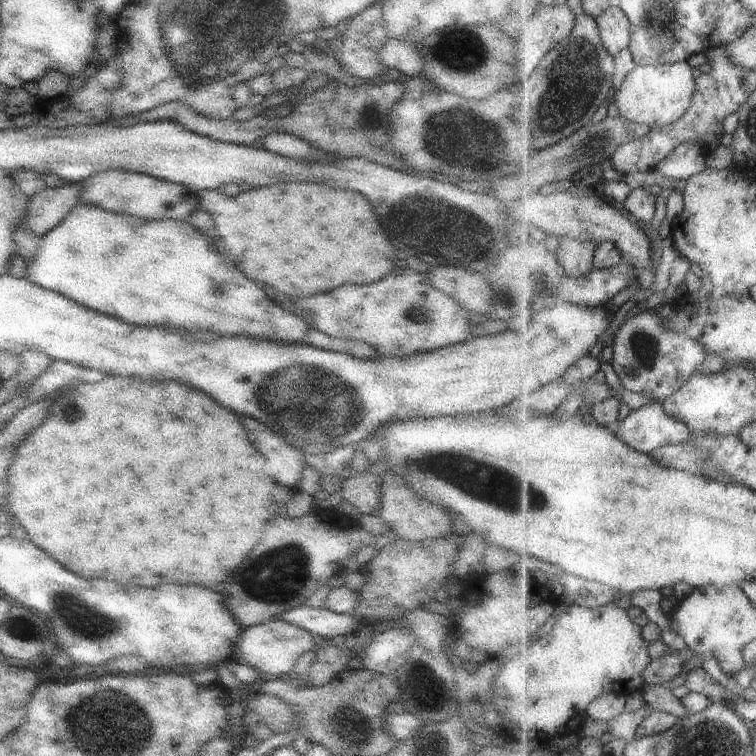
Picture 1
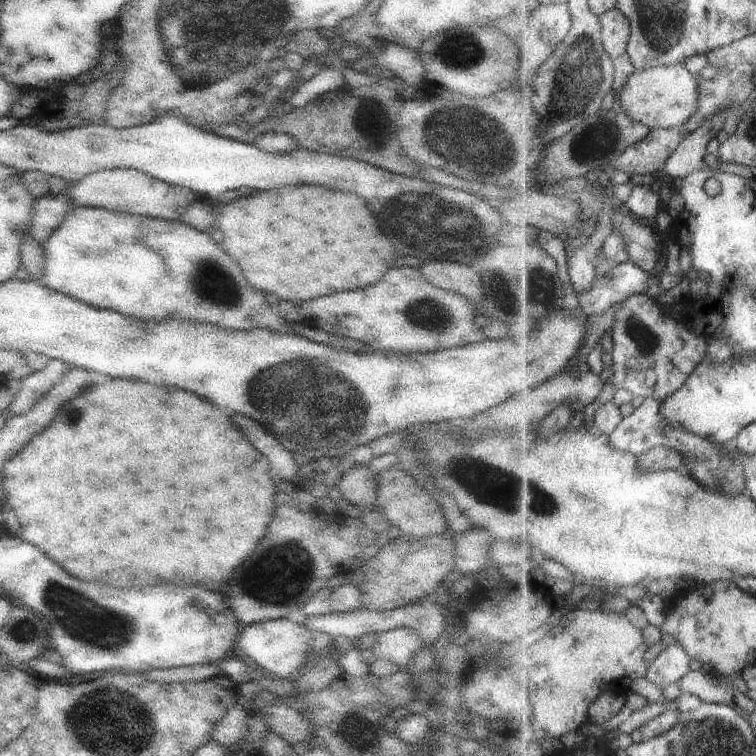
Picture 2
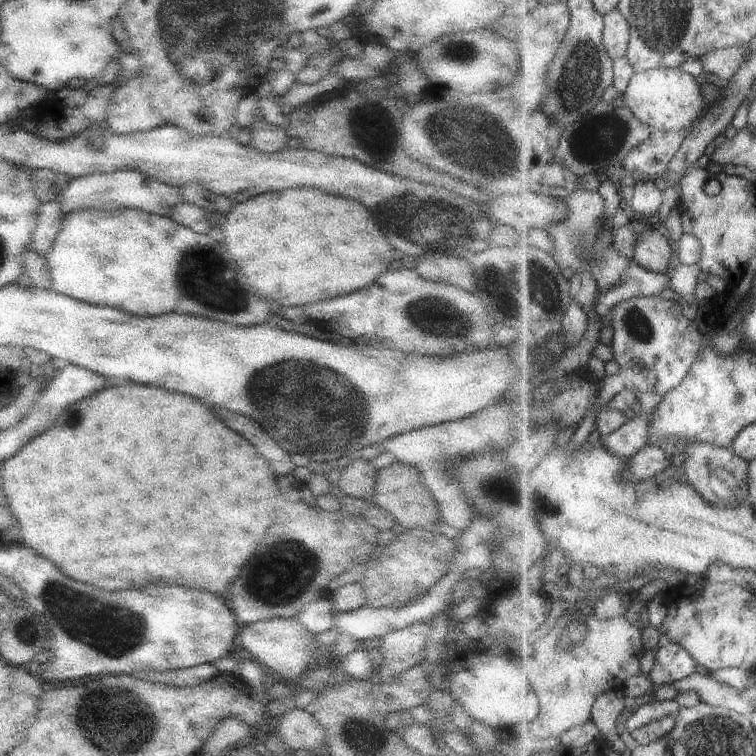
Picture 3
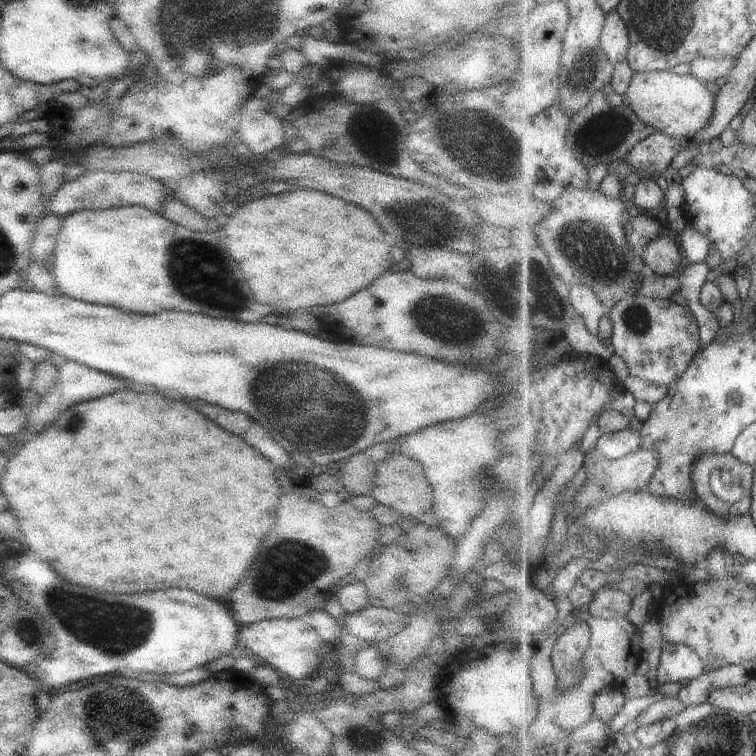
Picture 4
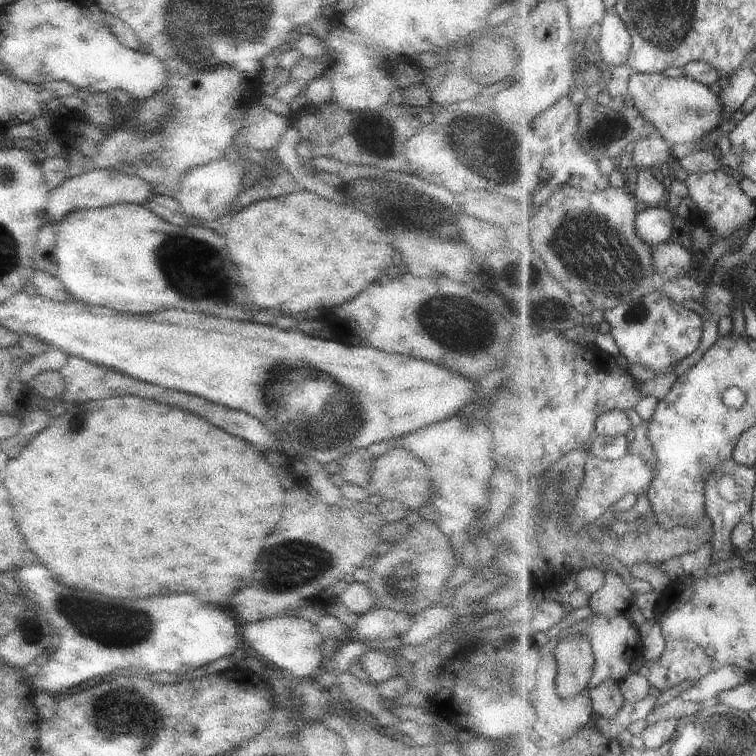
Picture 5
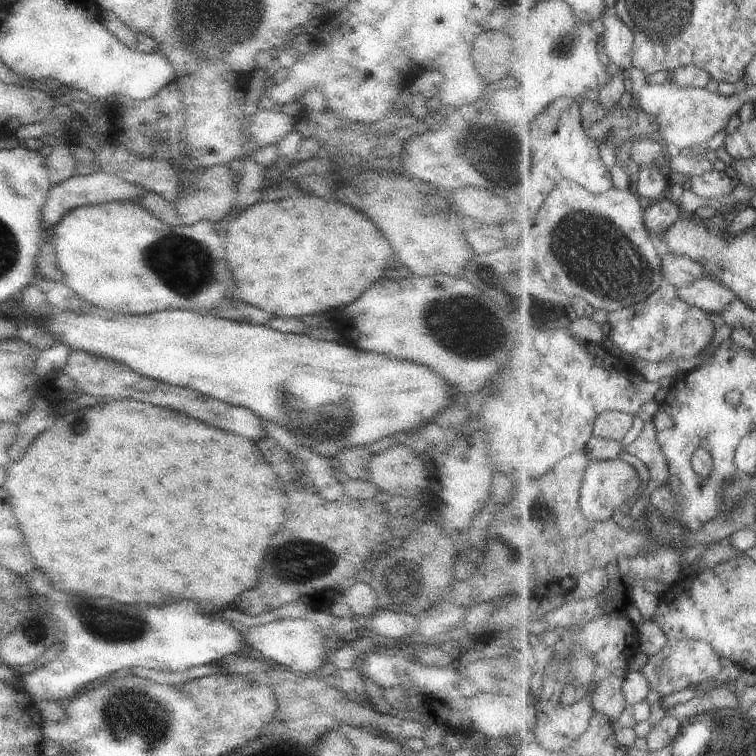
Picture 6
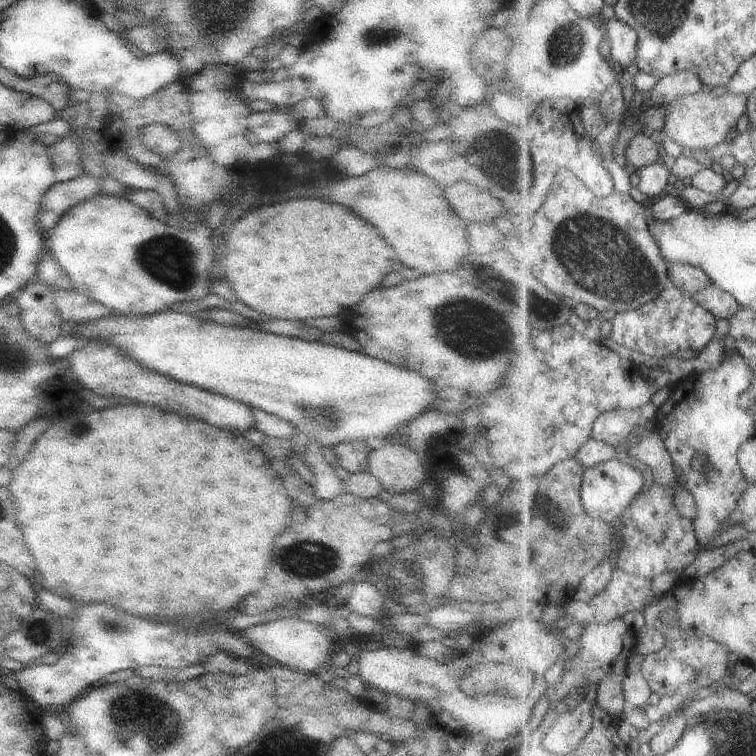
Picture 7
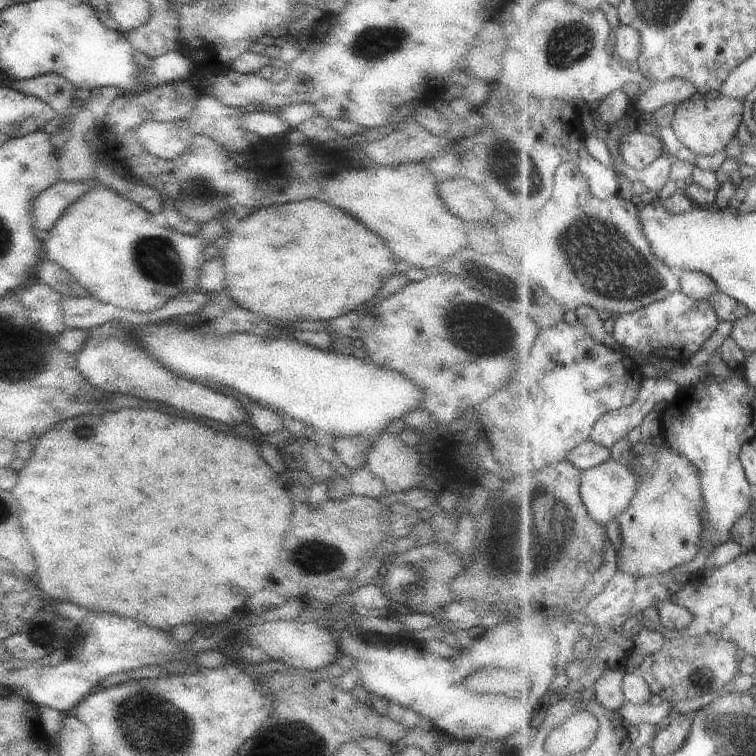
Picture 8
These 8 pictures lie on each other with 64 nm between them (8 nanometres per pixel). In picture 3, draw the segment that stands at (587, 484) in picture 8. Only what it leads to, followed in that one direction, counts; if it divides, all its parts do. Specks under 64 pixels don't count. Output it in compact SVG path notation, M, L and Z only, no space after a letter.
M657 444L648 445L629 458L629 462L623 466L621 474L629 476L633 480L643 480L649 476L657 476L663 470L667 470L671 464L673 464L673 458L665 448L659 448Z

